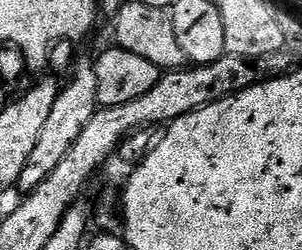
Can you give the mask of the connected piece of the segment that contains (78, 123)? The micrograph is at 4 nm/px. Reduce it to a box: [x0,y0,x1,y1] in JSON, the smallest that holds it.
[16,58,99,193]

